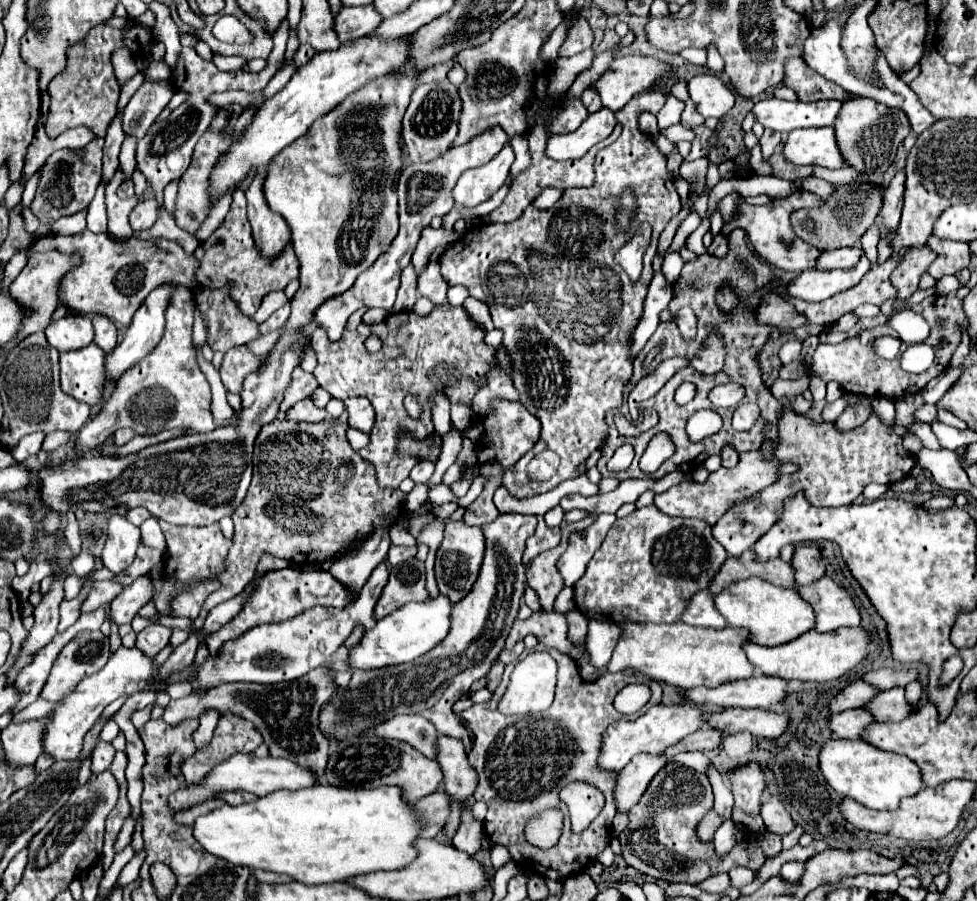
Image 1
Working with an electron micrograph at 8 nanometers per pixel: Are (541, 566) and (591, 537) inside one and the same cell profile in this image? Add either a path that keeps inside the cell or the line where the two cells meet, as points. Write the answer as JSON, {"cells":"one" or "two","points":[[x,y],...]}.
{"cells":"two","points":[[565,585],[562,575],[557,569],[560,556],[567,550],[569,537],[572,535],[572,532],[591,526],[595,522],[596,516]]}

